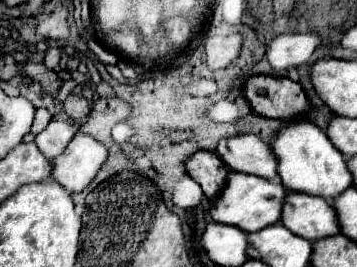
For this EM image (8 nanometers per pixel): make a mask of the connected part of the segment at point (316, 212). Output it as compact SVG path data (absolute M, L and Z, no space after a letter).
M291 193L287 207L283 207L283 225L311 241L341 233L337 211L327 199L299 193Z

